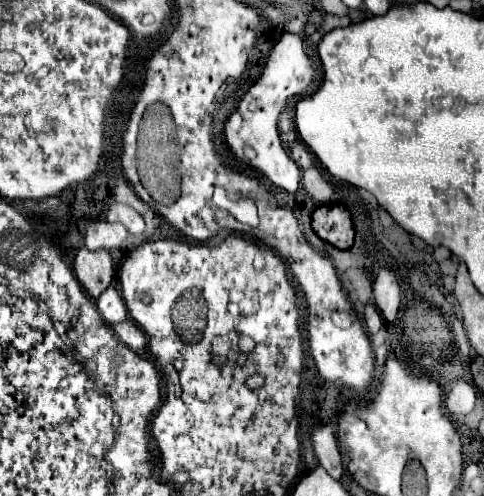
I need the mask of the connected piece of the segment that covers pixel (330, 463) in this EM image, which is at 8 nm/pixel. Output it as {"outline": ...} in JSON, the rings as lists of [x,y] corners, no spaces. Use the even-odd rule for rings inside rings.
{"outline":[[[315,426],[311,430],[311,442],[313,442],[313,450],[315,450],[315,456],[317,456],[319,464],[335,480],[339,480],[343,476],[343,460],[341,460],[337,440],[333,436],[333,430],[329,426]]]}

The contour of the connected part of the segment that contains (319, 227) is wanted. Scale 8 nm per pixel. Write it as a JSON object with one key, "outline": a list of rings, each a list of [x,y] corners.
{"outline":[[[323,204],[311,216],[313,232],[327,244],[349,250],[353,246],[353,226],[351,216],[343,204]]]}

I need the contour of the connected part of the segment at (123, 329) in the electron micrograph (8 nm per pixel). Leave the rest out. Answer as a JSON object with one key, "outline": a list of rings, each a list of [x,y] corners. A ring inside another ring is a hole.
{"outline":[[[127,318],[125,322],[115,324],[113,330],[115,330],[115,336],[123,344],[127,344],[131,350],[135,350],[135,352],[141,350],[141,348],[145,348],[145,344],[147,344],[143,330],[139,330],[139,326],[135,326],[135,322],[131,322],[131,318]]]}

